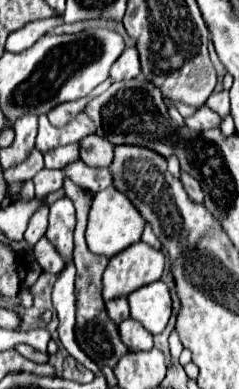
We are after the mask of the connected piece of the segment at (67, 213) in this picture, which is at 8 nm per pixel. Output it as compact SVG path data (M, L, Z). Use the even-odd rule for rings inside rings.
M70 198L56 200L52 204L52 214L50 214L50 226L46 236L62 250L62 254L72 254L72 232L76 226L74 218L74 206Z

